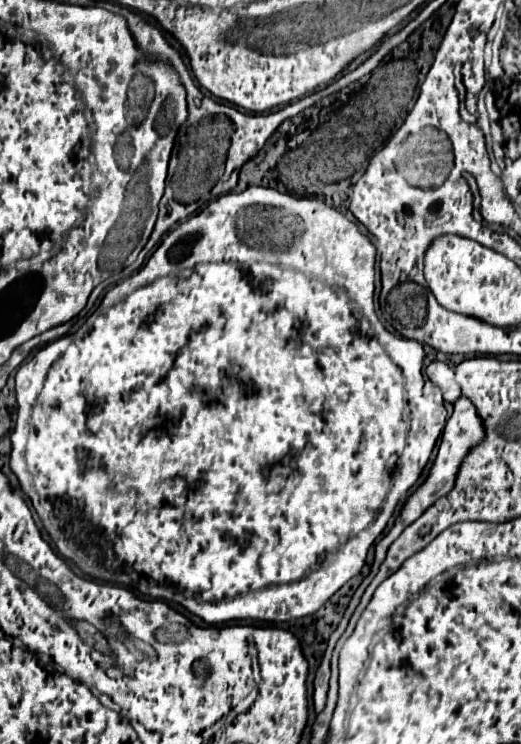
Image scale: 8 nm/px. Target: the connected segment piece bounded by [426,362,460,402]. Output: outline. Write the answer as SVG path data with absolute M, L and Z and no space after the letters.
M432 362L426 368L426 376L434 384L438 384L442 388L446 402L454 402L460 396L460 388L458 388L458 384L454 380L454 372L452 372L452 368L448 364L444 364L444 362Z

